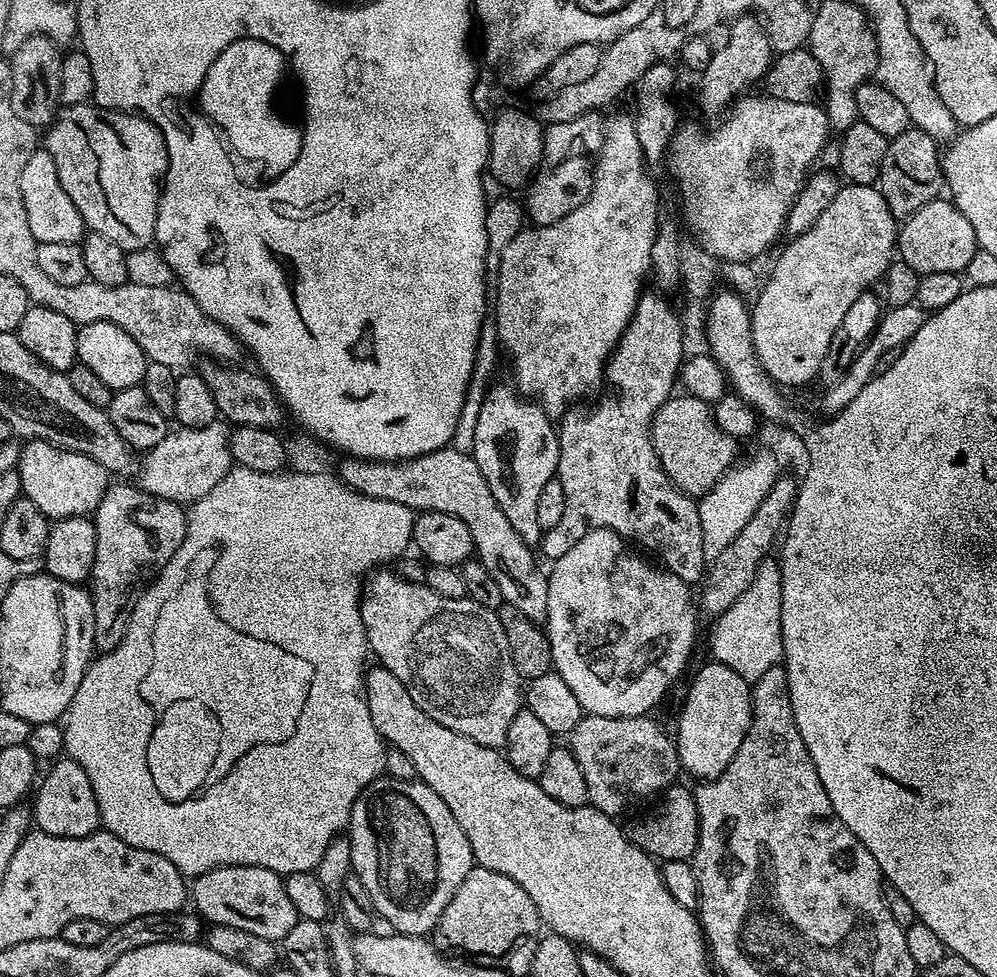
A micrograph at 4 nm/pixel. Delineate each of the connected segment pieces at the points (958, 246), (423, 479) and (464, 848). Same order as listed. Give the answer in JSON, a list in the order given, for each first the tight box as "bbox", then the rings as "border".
[{"bbox":[898,198,978,274],"border":[[[948,198],[931,200],[929,204],[913,212],[911,216],[903,221],[898,232],[898,252],[903,263],[909,264],[915,272],[921,274],[926,272],[963,273],[968,267],[970,258],[974,258],[976,251],[978,251],[976,231],[974,226],[970,224],[970,218],[966,218],[966,214],[956,208],[956,205]]]},{"bbox":[338,446,548,625],"border":[[[455,446],[438,448],[428,454],[415,456],[409,460],[361,460],[359,458],[344,458],[338,469],[338,475],[348,487],[356,492],[362,492],[372,498],[382,498],[394,502],[402,502],[407,508],[425,512],[446,512],[457,516],[472,535],[475,555],[483,561],[490,570],[494,582],[498,582],[498,590],[502,590],[502,598],[507,607],[526,614],[526,618],[535,624],[543,625],[548,618],[548,572],[540,569],[536,561],[533,545],[527,544],[518,534],[518,530],[510,524],[510,518],[502,512],[494,494],[478,462],[467,451]]]},{"bbox":[346,774,474,937],"border":[[[381,774],[370,781],[354,802],[346,837],[352,855],[351,871],[362,882],[366,894],[370,894],[375,915],[384,916],[388,923],[385,925],[404,936],[427,937],[435,929],[442,910],[446,910],[446,902],[450,902],[474,867],[470,842],[466,842],[462,826],[450,814],[450,806],[419,778],[403,780]]]}]

